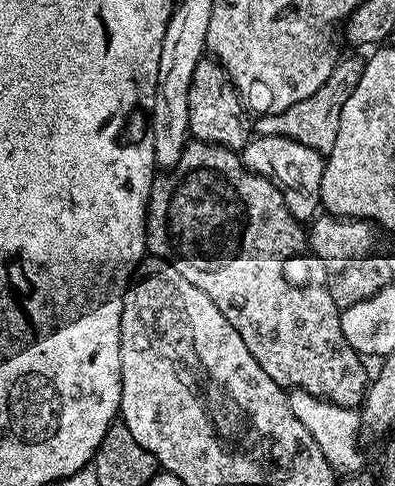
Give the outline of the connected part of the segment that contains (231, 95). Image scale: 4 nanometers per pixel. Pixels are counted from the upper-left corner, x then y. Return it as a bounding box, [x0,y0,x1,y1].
[188,59,250,151]

